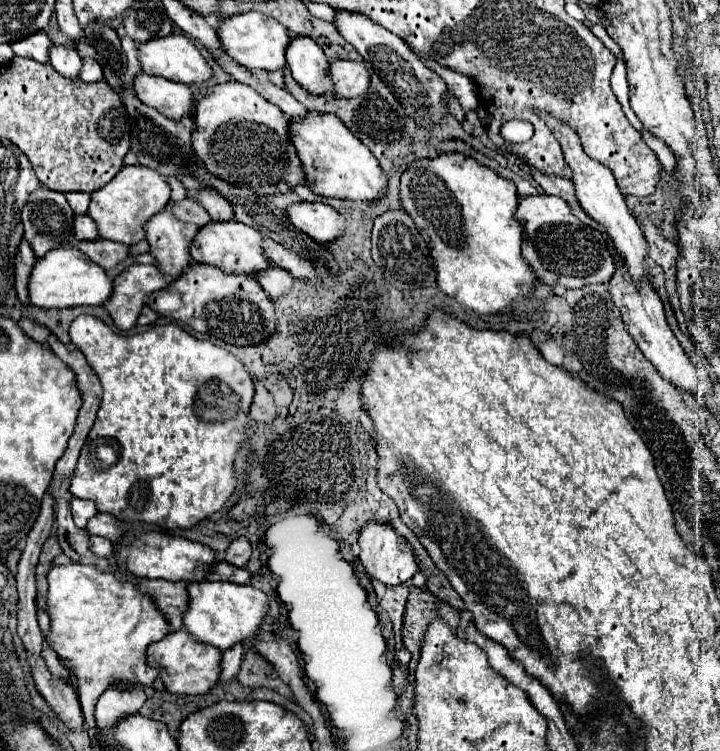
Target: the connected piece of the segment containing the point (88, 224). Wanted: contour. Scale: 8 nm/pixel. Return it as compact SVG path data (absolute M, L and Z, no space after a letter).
M75 215L75 237L77 239L83 239L83 241L93 241L93 239L99 239L99 233L97 233L97 227L95 227L95 221L89 217L89 215Z

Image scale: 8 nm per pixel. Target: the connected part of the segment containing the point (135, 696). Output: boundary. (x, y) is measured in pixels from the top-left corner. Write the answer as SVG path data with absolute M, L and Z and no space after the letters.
M119 681L105 689L95 707L95 719L103 731L111 731L119 719L139 713L147 699L147 693L141 685L135 685L135 689L115 689L115 685L119 685Z

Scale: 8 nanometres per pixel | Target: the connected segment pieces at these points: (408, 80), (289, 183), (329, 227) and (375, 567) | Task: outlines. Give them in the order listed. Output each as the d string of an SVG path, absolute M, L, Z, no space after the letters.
M335 11L335 27L345 37L345 41L351 43L367 63L371 63L387 89L391 89L391 93L399 99L405 113L413 117L419 125L427 127L431 125L431 121L439 123L447 115L447 105L441 101L441 93L447 91L447 85L441 81L439 75L425 67L425 63L407 47L401 37L393 35L391 31L383 29L361 13Z
M235 79L205 87L203 97L195 105L193 121L193 149L215 177L245 185L263 195L287 193L303 183L301 161L289 139L289 121L285 113L263 99L253 87Z
M319 201L295 203L287 209L287 217L295 225L295 229L307 233L317 243L329 243L337 239L345 229L343 217L331 205Z
M369 521L369 525L363 529L363 533L359 537L359 547L361 547L359 559L363 563L365 573L371 579L381 581L383 585L401 585L401 583L407 583L419 571L419 565L415 561L411 545L407 543L405 537L401 537L389 525L381 525L381 523Z

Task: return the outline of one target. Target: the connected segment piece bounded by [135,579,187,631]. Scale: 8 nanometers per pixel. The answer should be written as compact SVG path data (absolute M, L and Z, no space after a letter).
M137 579L135 585L139 585L141 593L147 593L155 597L155 605L159 605L159 611L167 617L169 625L177 631L183 629L181 617L187 609L187 583L171 583L171 581L149 581L149 579Z

